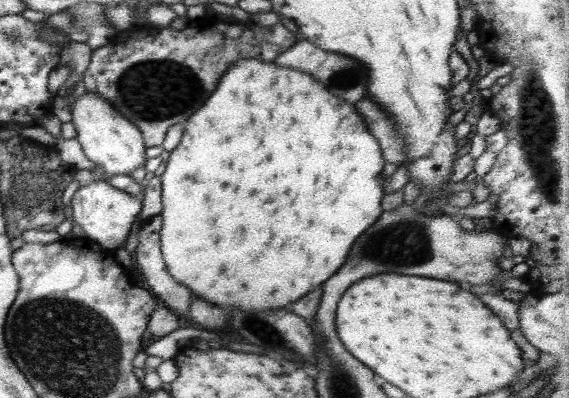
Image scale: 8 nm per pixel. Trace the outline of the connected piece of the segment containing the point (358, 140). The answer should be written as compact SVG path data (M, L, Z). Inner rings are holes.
M250 58L250 60L238 60L238 62L236 62L234 66L230 66L230 70L226 70L226 74L220 78L218 90L208 98L208 102L186 120L184 136L182 136L181 140L182 142L170 152L165 171L161 175L161 203L163 207L160 213L163 223L160 231L160 242L162 256L166 263L166 269L172 278L175 278L180 284L187 286L195 297L216 304L216 306L224 308L226 312L230 312L230 308L238 308L238 310L276 310L276 308L288 306L290 302L300 300L300 298L306 296L314 286L320 286L320 282L326 282L326 278L330 278L330 276L334 274L334 270L338 270L338 268L344 264L344 260L346 260L346 256L348 256L348 250L352 248L352 244L356 242L356 238L358 238L364 230L368 230L383 213L380 203L384 196L383 184L385 178L382 170L384 170L386 161L384 160L379 142L374 140L374 135L370 134L368 127L366 127L364 120L362 120L362 116L356 114L356 110L354 110L352 104L336 98L336 96L330 94L324 86L320 86L316 80L312 80L312 76L308 76L308 74L304 74L304 72L298 72L298 70L292 70L292 68L280 68L280 66L272 64L272 62L266 64L266 62L260 62L260 60L254 60L254 58Z

